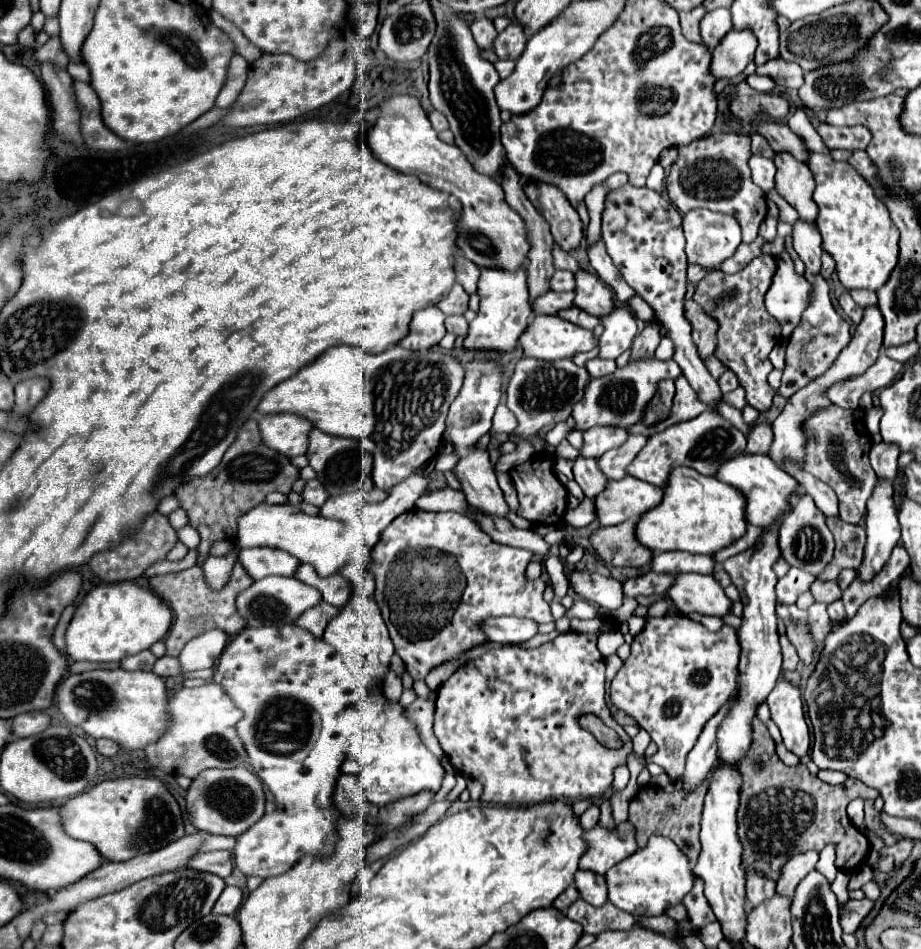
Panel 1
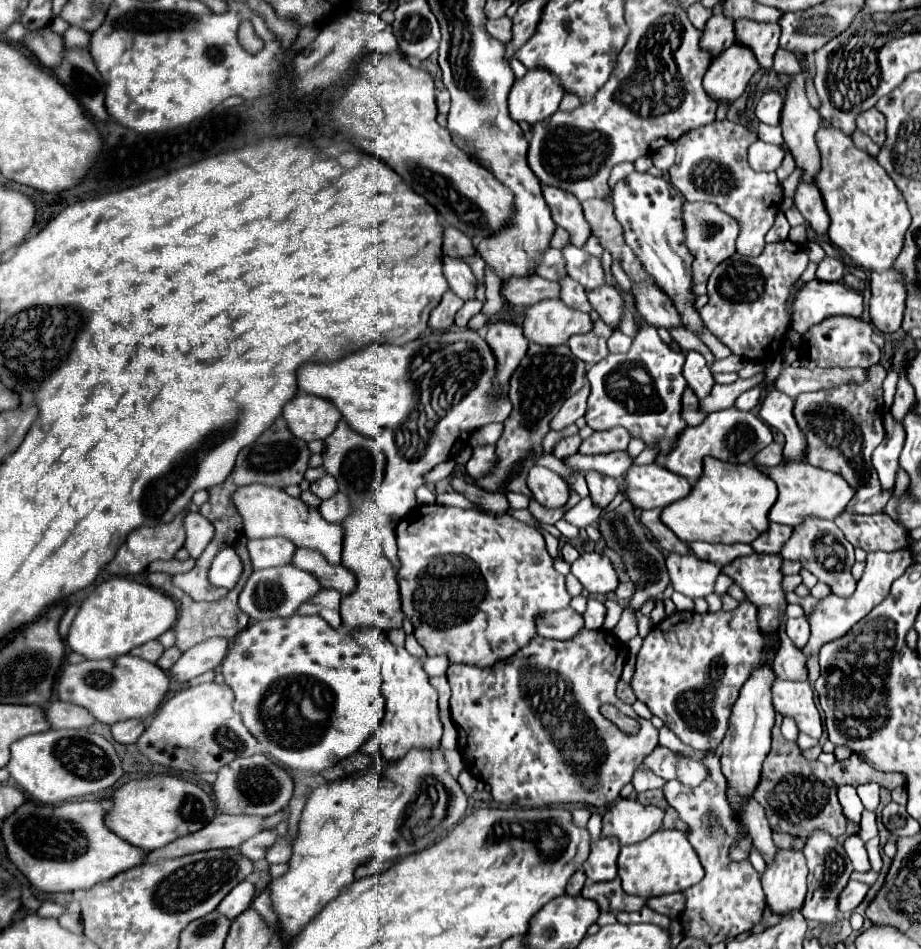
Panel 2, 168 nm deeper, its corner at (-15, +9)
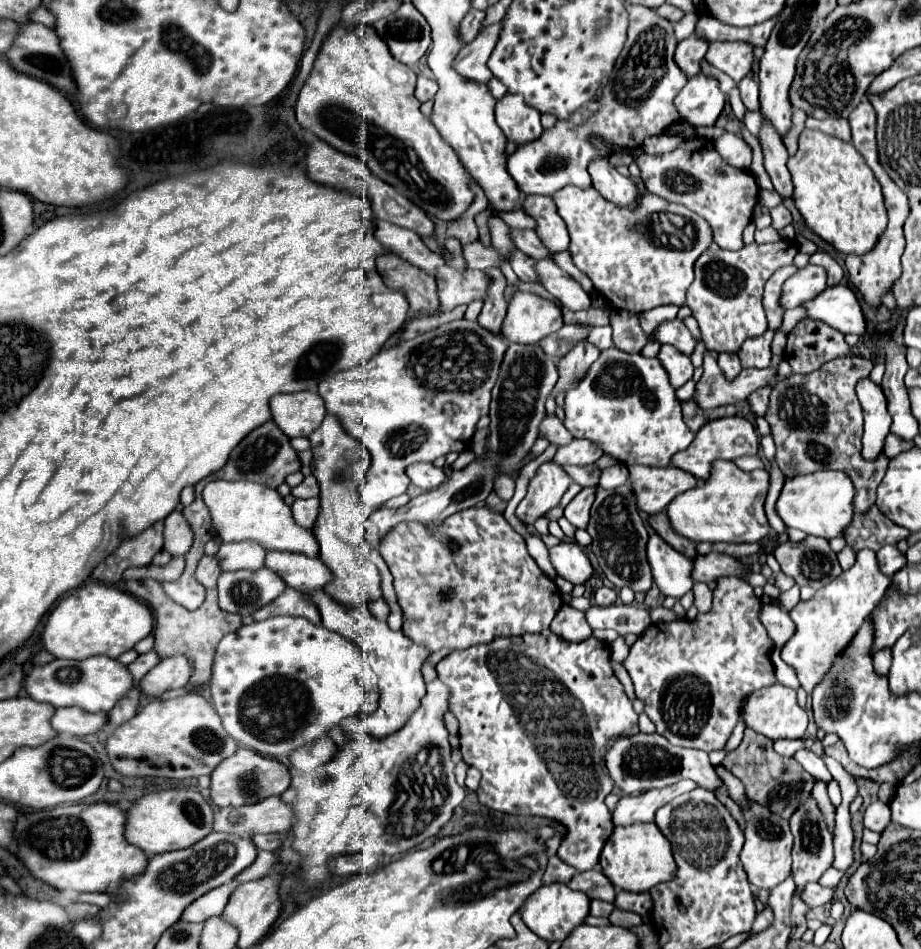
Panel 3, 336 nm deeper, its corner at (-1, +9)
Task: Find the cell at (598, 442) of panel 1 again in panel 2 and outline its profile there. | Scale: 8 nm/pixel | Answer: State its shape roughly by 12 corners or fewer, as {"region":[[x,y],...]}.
{"region":[[623,428],[593,432],[581,454],[625,450],[631,434]]}

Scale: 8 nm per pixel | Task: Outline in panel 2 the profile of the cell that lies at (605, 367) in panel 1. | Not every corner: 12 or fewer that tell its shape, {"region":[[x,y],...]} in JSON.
{"region":[[615,330],[607,340],[609,352],[627,352],[631,348],[631,338],[621,330]]}

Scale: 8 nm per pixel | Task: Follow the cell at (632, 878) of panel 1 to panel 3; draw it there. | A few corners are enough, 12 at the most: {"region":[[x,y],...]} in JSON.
{"region":[[653,822],[615,828],[599,864],[613,886],[647,892],[677,872]]}

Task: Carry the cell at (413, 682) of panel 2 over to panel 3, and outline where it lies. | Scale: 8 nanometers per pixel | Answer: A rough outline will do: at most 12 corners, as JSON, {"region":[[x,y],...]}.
{"region":[[309,598],[327,630],[367,654],[381,690],[361,716],[375,738],[403,728],[425,696],[431,656],[367,606]]}

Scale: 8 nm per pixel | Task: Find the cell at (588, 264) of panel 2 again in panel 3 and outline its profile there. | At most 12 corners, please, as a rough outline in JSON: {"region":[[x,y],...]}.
{"region":[[513,230],[517,250],[535,260],[551,258],[533,230]]}

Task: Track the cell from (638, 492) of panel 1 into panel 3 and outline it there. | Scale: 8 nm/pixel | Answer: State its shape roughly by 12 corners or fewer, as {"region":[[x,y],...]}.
{"region":[[629,466],[637,504],[665,512],[699,484],[677,466]]}

